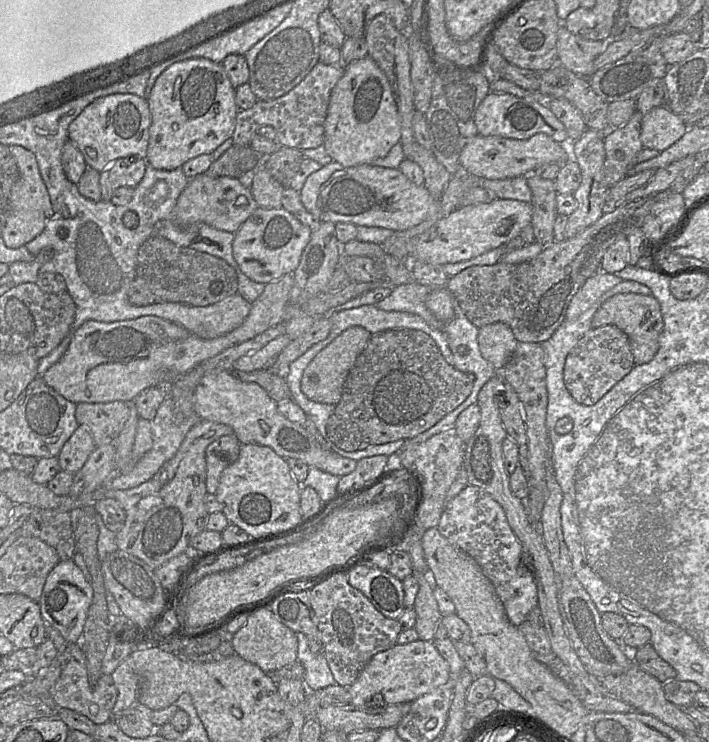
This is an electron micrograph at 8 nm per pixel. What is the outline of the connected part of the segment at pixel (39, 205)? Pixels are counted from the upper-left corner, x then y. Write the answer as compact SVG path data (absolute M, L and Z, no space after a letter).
M17 145L10 146L10 151L16 160L19 178L10 193L6 226L1 236L8 247L19 248L32 241L45 229L52 217L52 203L35 154Z

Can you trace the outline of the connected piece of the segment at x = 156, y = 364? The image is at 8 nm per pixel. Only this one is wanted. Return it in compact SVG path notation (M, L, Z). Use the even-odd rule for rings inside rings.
M285 274L280 279L266 284L263 293L252 303L250 313L242 324L233 331L213 339L202 339L171 321L152 315L110 323L88 320L74 332L63 357L49 368L42 378L48 386L76 404L132 402L145 389L169 387L177 377L189 372L203 361L254 338L278 323L284 323L287 320L287 308L293 285L292 274Z

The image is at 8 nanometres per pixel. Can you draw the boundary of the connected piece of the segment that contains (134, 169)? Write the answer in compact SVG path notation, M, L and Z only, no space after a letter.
M140 157L120 158L100 172L101 200L110 201L119 187L135 188L142 180L147 162Z

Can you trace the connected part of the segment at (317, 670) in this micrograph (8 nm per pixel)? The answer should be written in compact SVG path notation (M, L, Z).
M296 633L298 640L297 660L305 669L304 683L308 691L317 691L331 685L338 685L329 668L324 653L314 654L304 633Z

